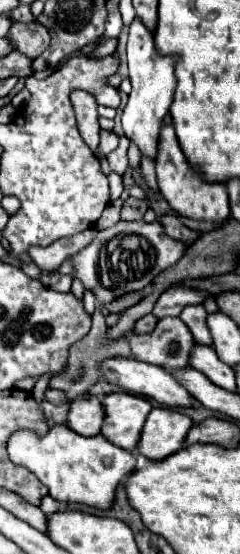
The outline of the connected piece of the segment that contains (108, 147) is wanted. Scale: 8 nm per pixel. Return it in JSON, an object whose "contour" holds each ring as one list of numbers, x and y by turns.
{"contour":[[101,131,101,143,99,143,99,149,103,155,111,153,117,149,117,143,119,143,119,137,113,133,113,131]]}

